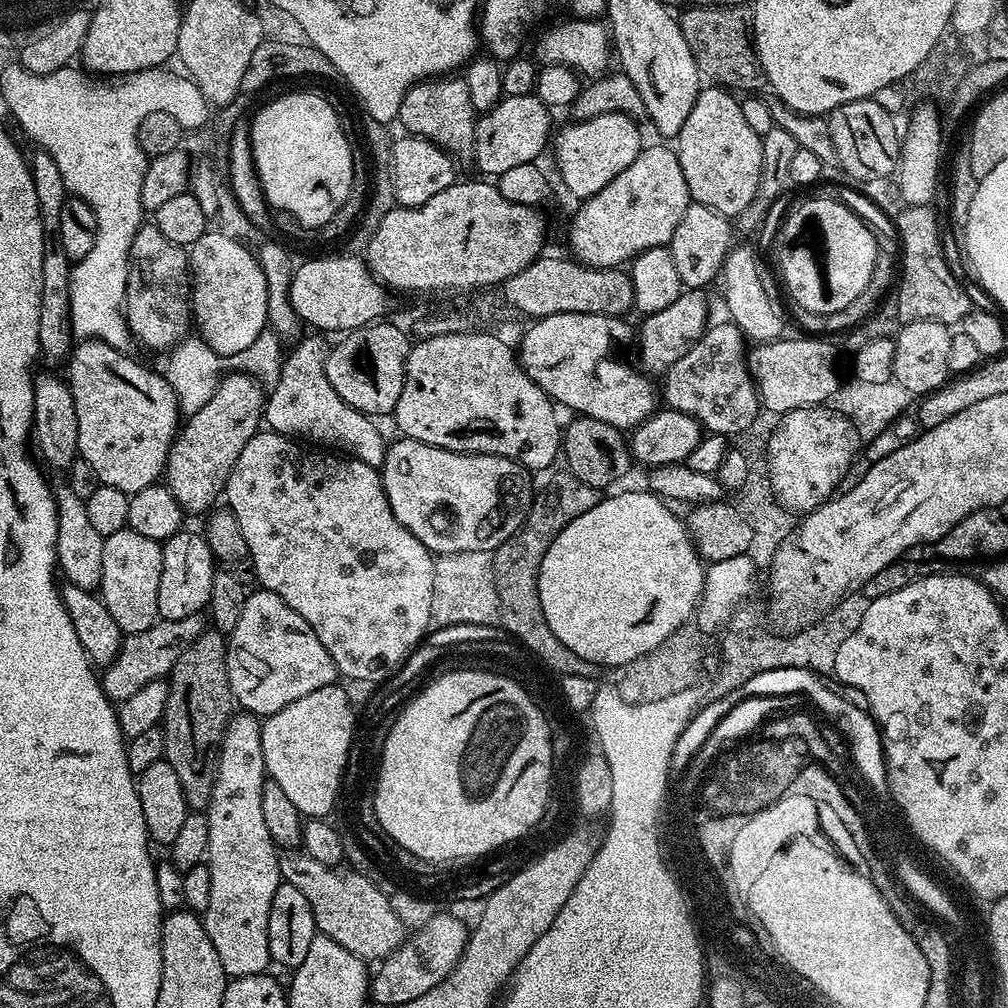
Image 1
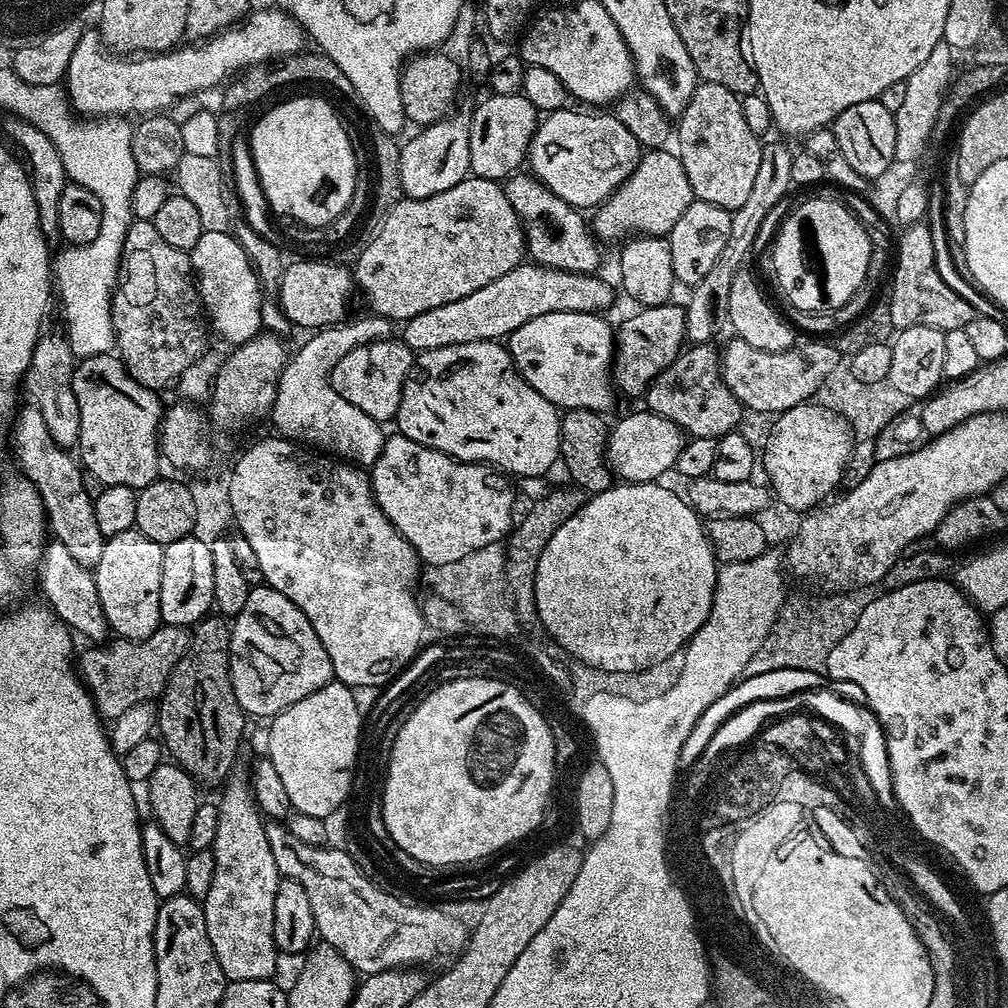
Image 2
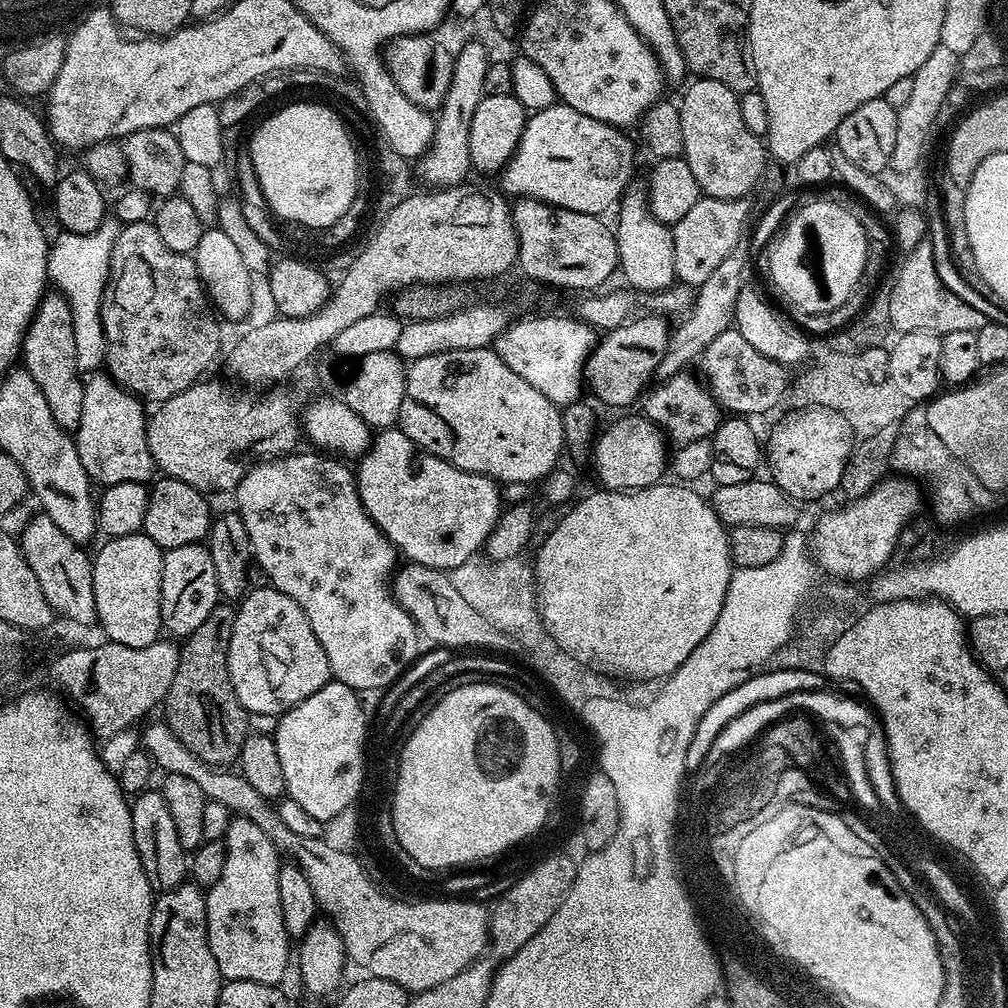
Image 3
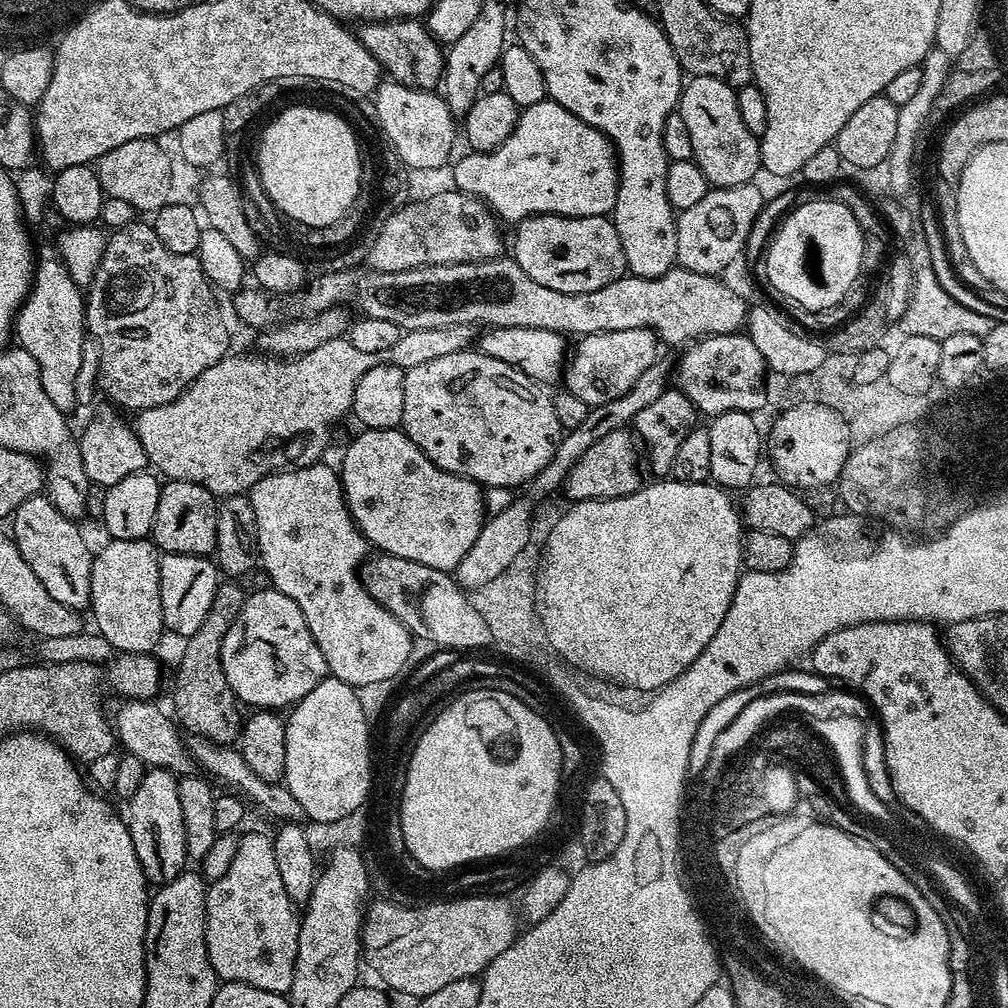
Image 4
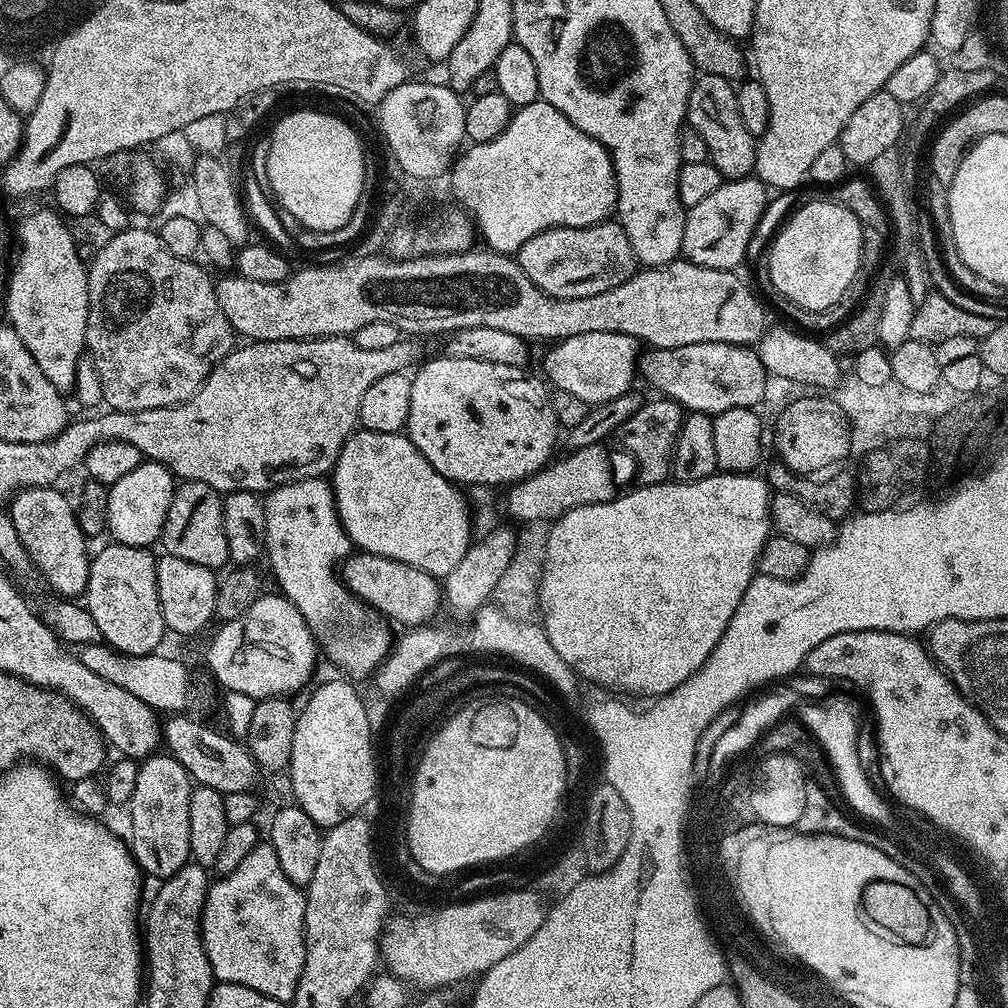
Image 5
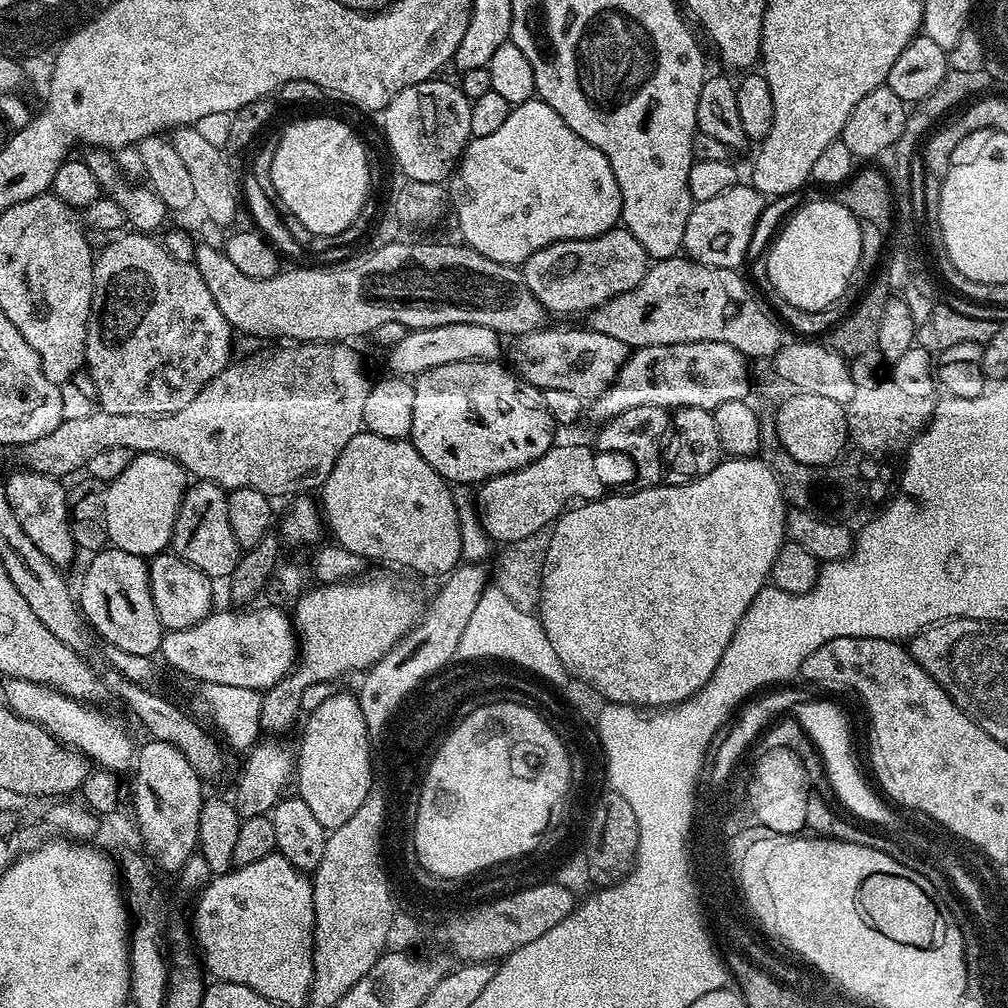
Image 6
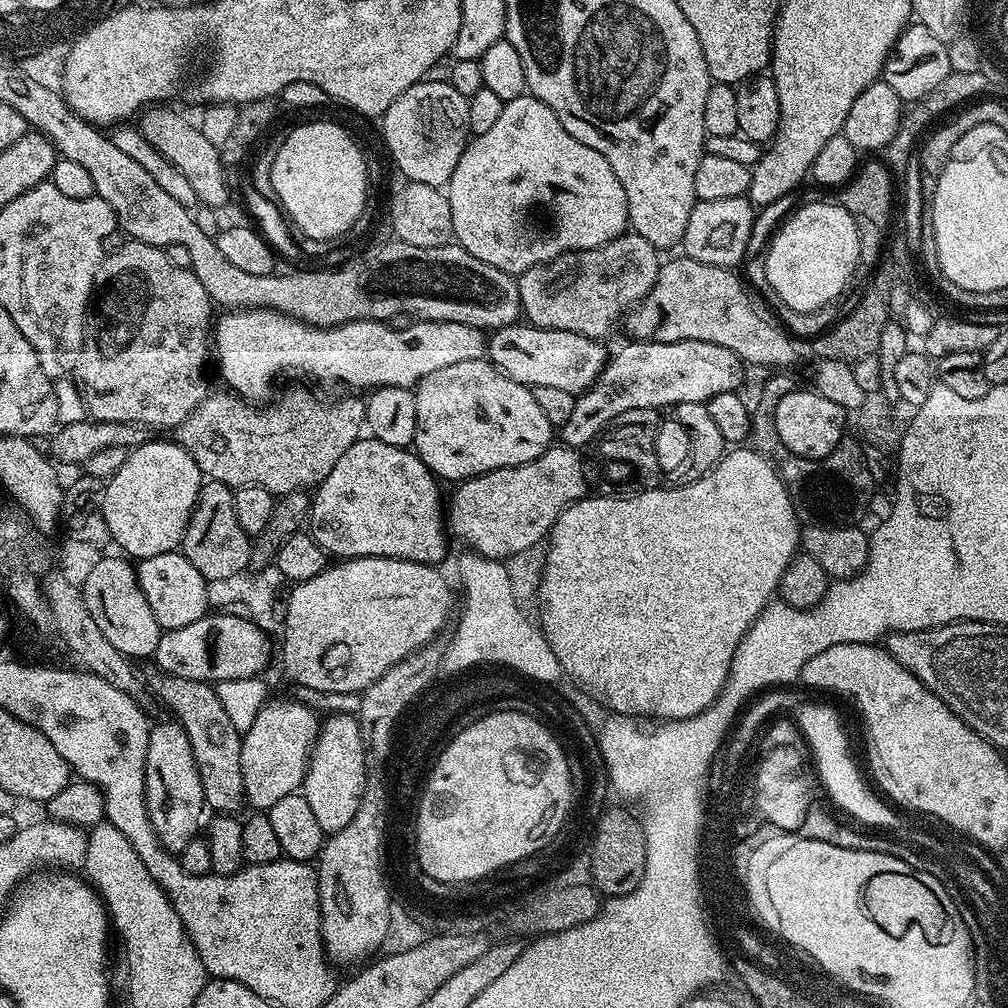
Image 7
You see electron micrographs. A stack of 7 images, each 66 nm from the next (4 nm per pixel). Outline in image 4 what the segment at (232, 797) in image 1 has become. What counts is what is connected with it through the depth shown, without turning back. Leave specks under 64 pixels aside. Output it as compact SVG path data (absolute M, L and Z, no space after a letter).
M243 833L230 870L211 881L207 890L204 941L217 977L224 982L242 982L258 986L258 990L288 994L298 958L300 916L278 875L272 836Z

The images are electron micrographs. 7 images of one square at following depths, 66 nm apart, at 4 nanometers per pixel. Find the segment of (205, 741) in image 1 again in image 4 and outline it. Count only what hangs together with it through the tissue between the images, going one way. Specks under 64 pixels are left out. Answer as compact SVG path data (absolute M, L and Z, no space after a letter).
M217 583L214 602L210 602L210 610L206 610L202 626L198 626L198 630L194 630L194 634L183 641L184 653L176 668L176 689L172 692L172 704L176 707L174 716L179 727L185 733L204 736L210 742L225 746L237 743L242 727L242 708L234 690L230 690L230 682L226 682L226 670L222 670L220 661L224 636L230 626L234 626L238 614L242 614L246 599L246 592L236 584L239 583Z

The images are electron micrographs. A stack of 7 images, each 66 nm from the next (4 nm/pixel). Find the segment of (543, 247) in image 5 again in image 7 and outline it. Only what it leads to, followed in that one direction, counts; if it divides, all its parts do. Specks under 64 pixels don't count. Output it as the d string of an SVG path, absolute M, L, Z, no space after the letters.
M626 230L618 238L597 248L581 252L567 252L549 264L539 264L519 273L516 285L520 291L520 310L523 319L534 328L566 330L591 340L603 341L604 335L617 324L629 310L647 296L660 273L661 253L637 232Z

